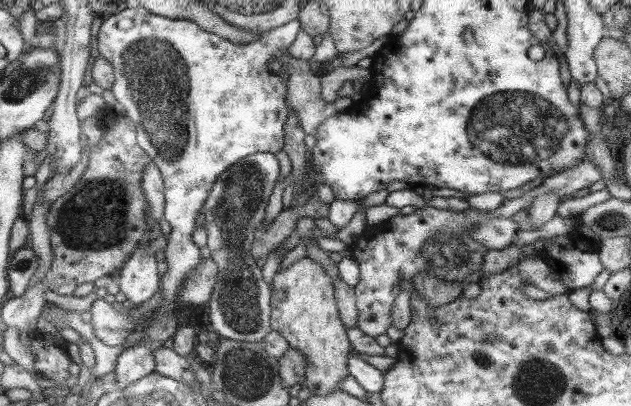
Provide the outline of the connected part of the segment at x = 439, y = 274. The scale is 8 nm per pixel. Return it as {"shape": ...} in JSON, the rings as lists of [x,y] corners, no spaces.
{"shape":[[[583,158],[574,166],[566,168],[557,174],[547,176],[538,185],[524,193],[519,198],[511,200],[501,199],[499,208],[490,211],[478,211],[465,209],[462,211],[450,211],[445,209],[421,206],[413,213],[400,215],[397,213],[391,216],[387,222],[373,228],[366,228],[362,235],[355,238],[347,249],[350,258],[358,266],[359,280],[352,288],[354,290],[355,308],[357,309],[355,327],[363,334],[375,338],[379,334],[385,334],[387,326],[391,326],[391,306],[395,297],[400,293],[399,280],[412,284],[416,274],[424,272],[430,274],[437,280],[451,282],[462,282],[463,278],[472,272],[481,270],[483,256],[488,248],[485,248],[479,241],[470,238],[470,232],[478,224],[483,224],[490,218],[511,218],[518,210],[526,210],[529,203],[541,194],[552,192],[557,194],[557,199],[565,198],[576,190],[588,188],[601,179],[601,175],[586,158]]]}

